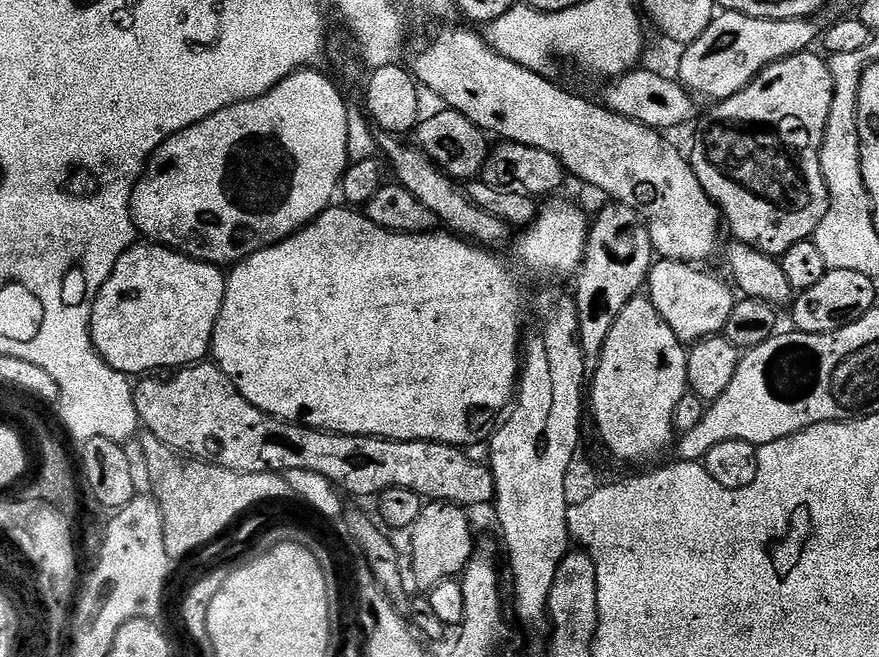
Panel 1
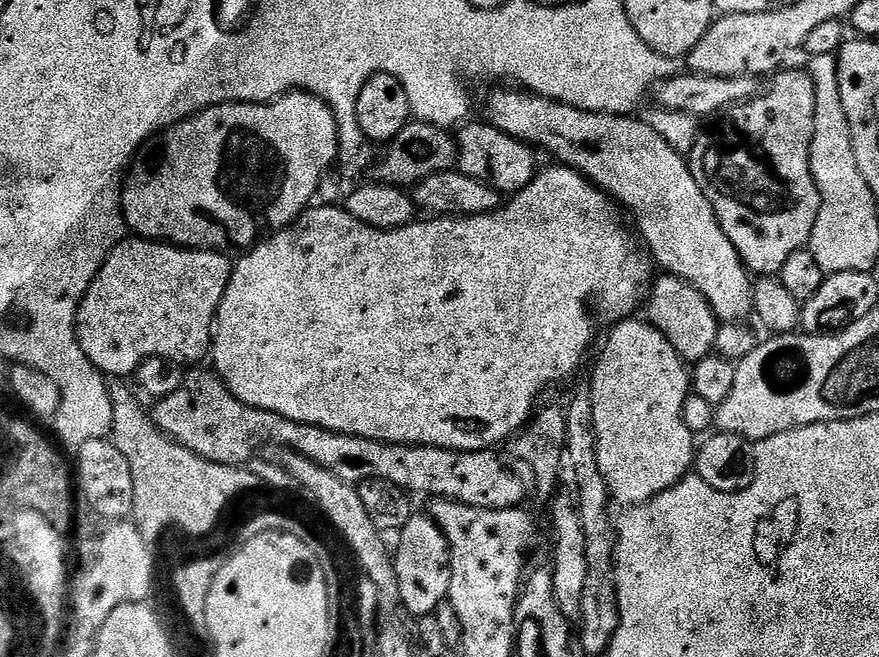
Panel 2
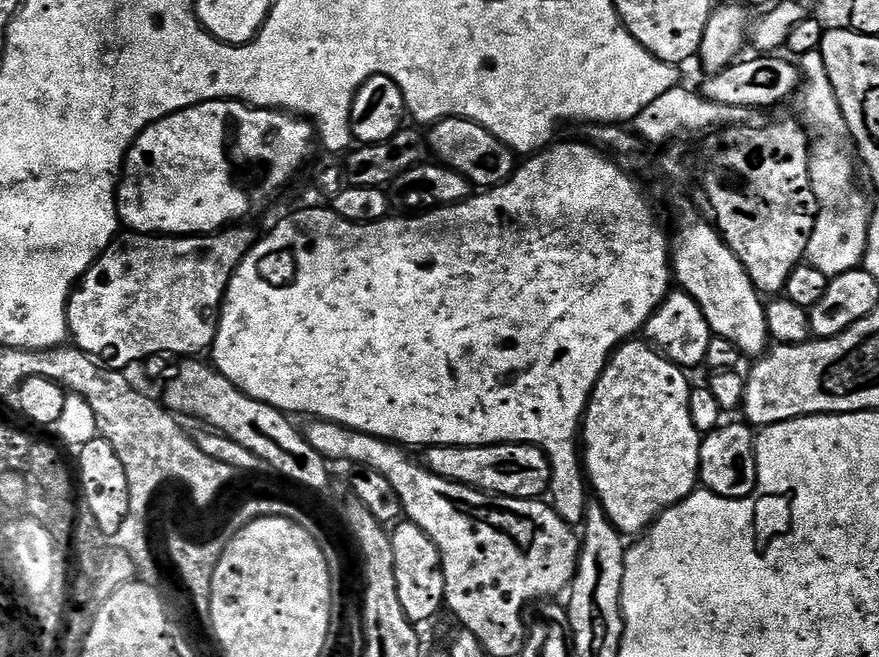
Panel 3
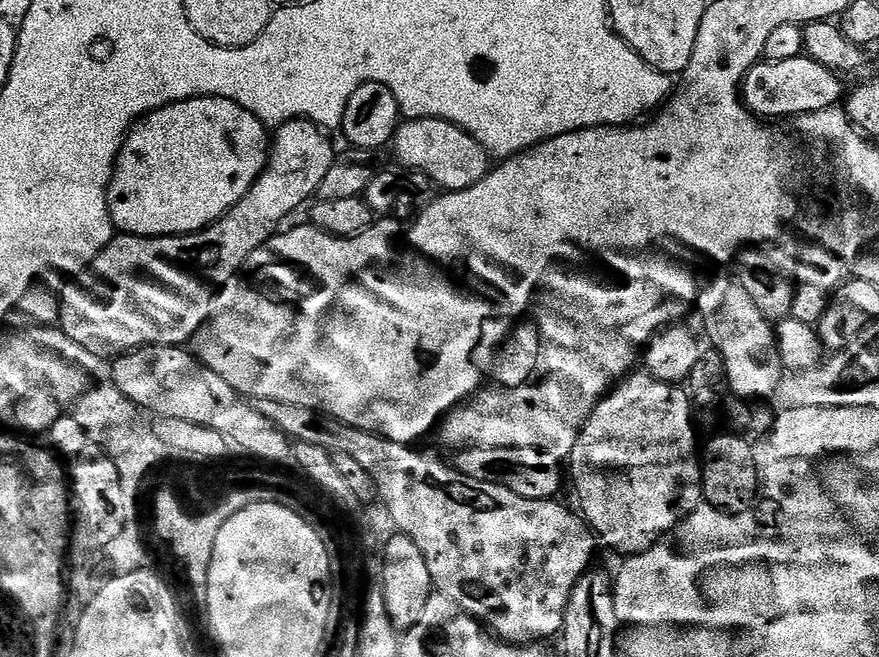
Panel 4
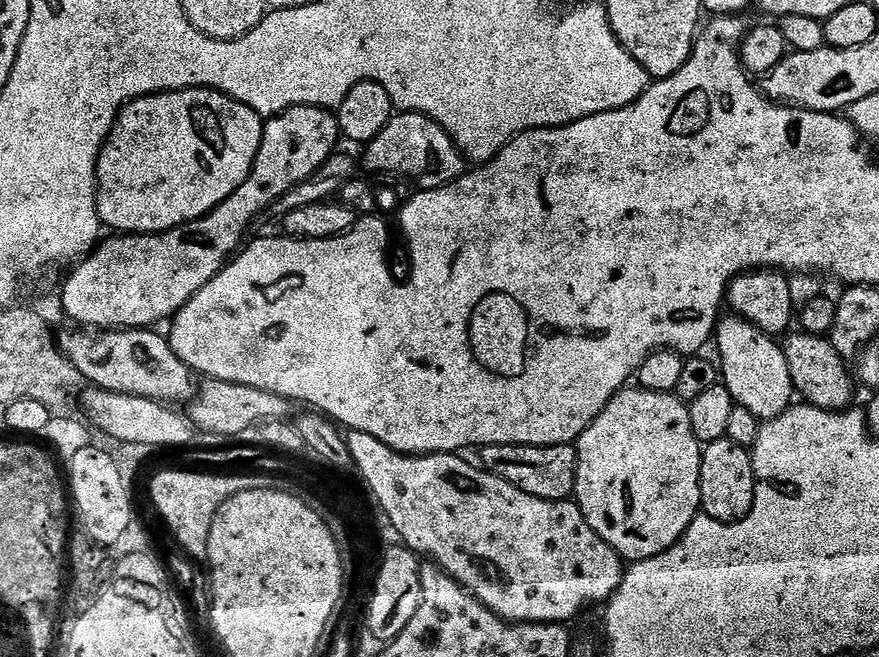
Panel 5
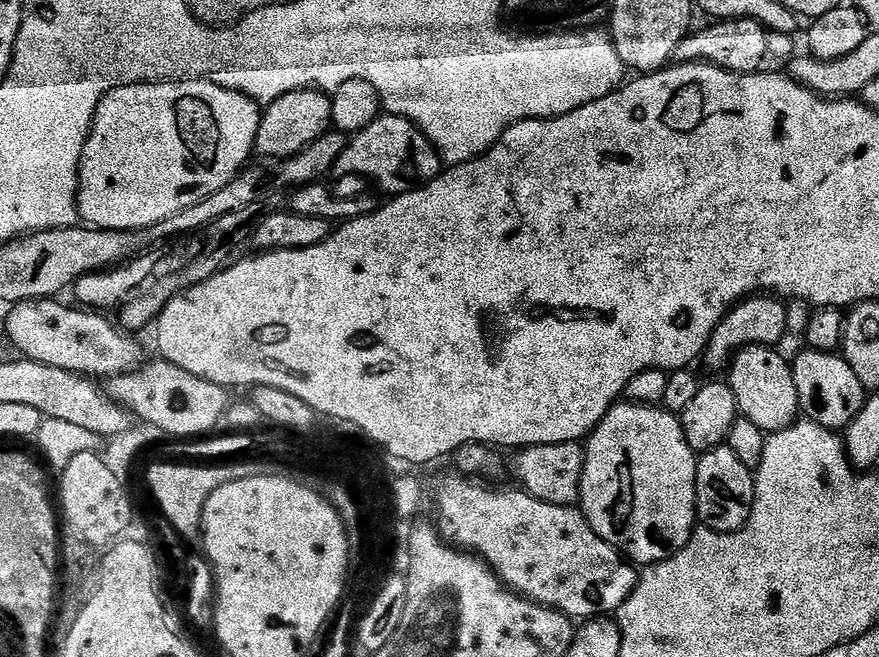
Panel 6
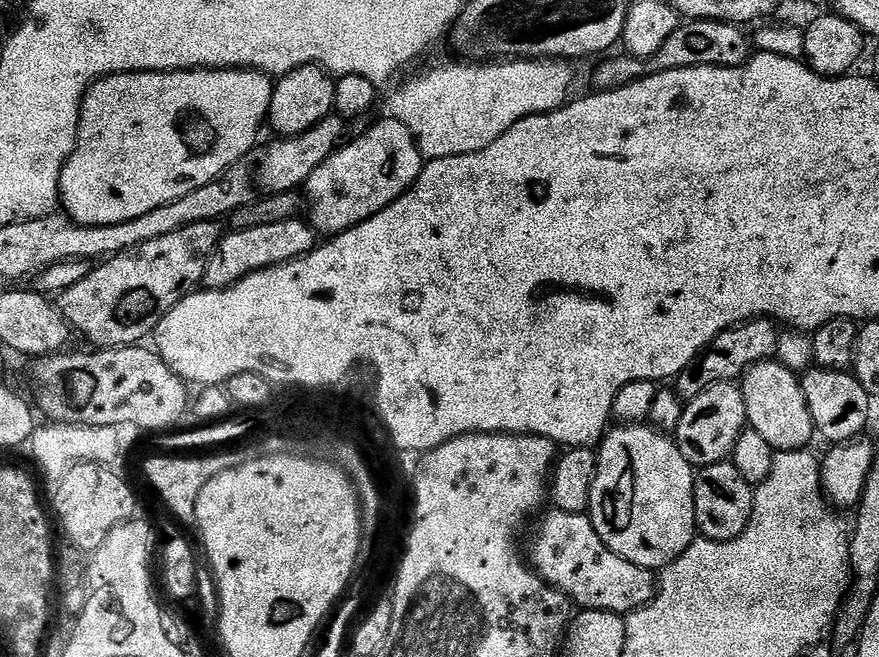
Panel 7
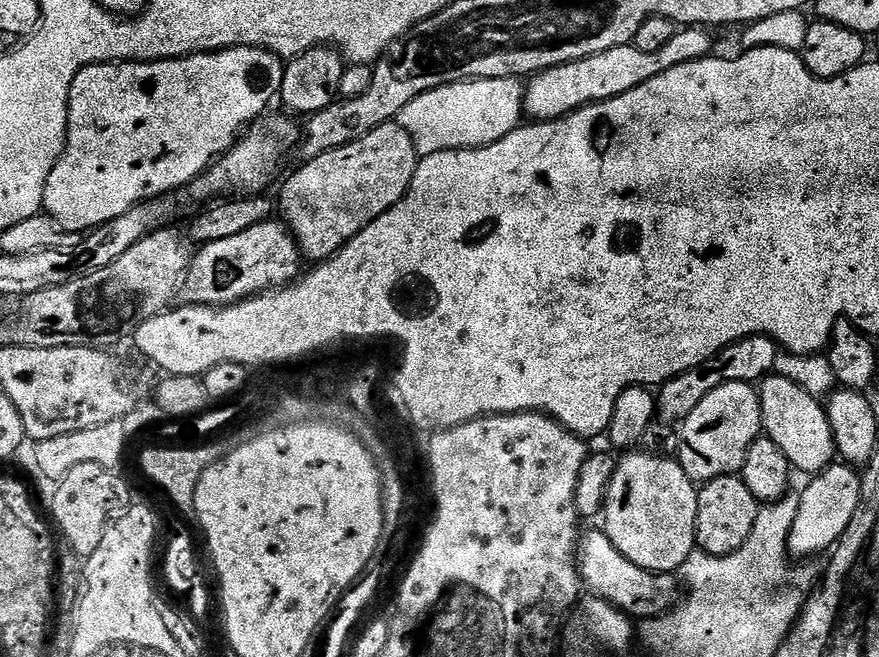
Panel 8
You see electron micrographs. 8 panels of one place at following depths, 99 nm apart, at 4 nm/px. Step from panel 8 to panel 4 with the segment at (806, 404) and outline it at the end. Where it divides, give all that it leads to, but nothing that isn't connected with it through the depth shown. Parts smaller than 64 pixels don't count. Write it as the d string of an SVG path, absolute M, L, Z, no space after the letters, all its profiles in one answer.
M720 276L717 280L712 280L708 285L701 287L699 289L695 307L697 309L700 308L700 316L704 319L704 332L708 335L707 343L711 345L711 347L715 348L716 351L722 354L722 358L724 359L724 374L726 377L727 387L732 387L731 390L737 396L743 396L745 400L749 402L757 402L756 400L764 400L767 398L775 397L776 390L780 385L780 381L784 379L786 375L786 369L783 364L780 363L780 351L778 350L778 346L776 345L776 329L774 327L773 321L767 320L764 317L764 312L762 310L758 310L758 306L754 306L754 302L750 302L750 294L746 294L746 290L743 286L740 285L739 279L732 278L732 280L727 280L726 277Z

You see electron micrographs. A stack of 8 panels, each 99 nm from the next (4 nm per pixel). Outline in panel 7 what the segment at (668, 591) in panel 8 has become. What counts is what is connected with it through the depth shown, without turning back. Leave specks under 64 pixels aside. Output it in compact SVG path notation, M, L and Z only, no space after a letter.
M551 511L539 517L540 529L532 540L530 564L540 579L569 597L580 610L627 614L649 604L658 587L658 576L653 569L634 566L634 562L626 562L626 558L611 552L602 538L598 538L598 530L594 530L587 515Z

